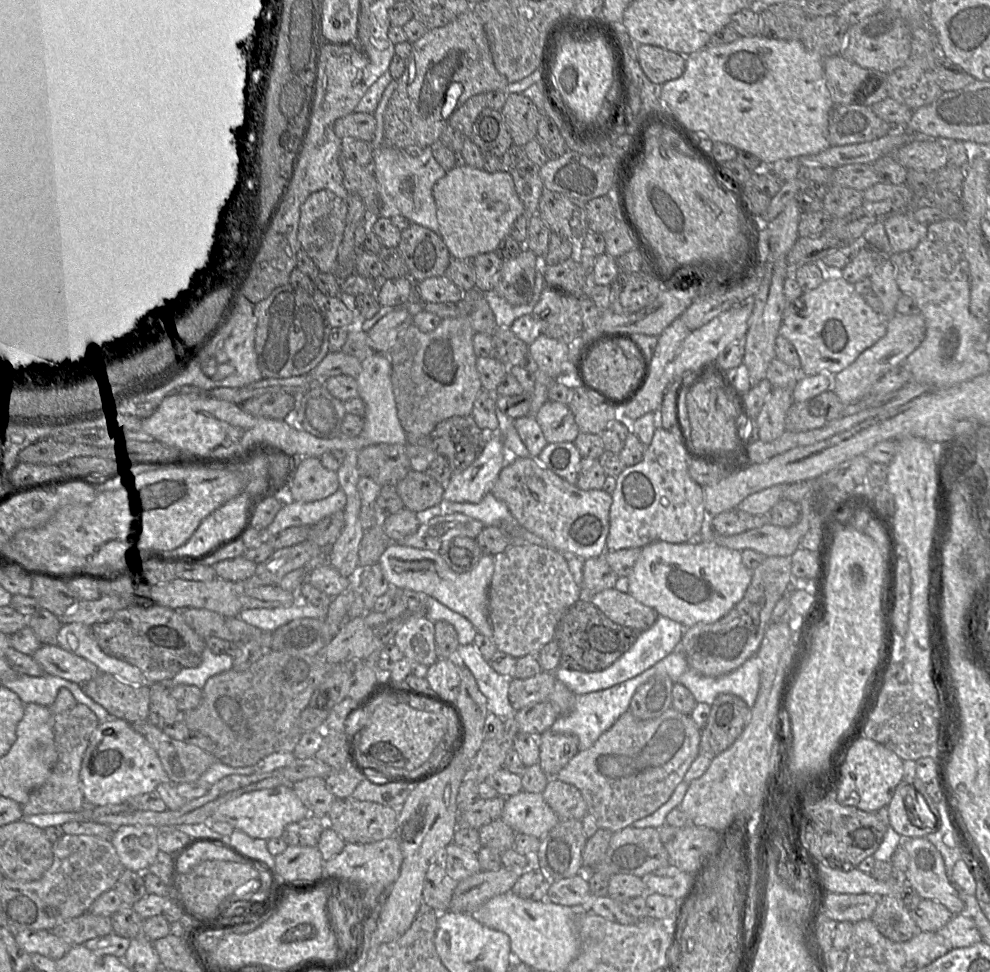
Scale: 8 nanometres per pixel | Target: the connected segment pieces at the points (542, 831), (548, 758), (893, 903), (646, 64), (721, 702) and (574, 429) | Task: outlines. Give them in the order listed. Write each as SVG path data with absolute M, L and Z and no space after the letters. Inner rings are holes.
M524 790L505 798L500 819L517 834L528 834L538 839L544 837L560 821L545 802L542 793Z
M551 729L537 736L539 742L539 765L553 778L578 752L579 739L573 734L559 734Z
M882 896L871 916L878 931L894 942L905 942L921 931L899 896Z
M651 45L639 46L638 61L646 77L658 85L678 79L686 67L685 56Z
M719 694L711 705L707 723L701 730L699 754L711 760L729 748L749 722L751 708L740 697Z
M547 400L534 418L547 443L574 442L580 432L570 408L564 403Z

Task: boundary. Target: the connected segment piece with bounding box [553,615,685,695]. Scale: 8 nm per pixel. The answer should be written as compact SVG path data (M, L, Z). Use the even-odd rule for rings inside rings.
M659 615L655 623L649 629L640 632L634 644L606 669L596 672L584 672L559 666L553 671L553 674L575 695L587 694L610 688L639 675L672 653L676 648L678 649L678 644L681 641L684 629L682 624Z

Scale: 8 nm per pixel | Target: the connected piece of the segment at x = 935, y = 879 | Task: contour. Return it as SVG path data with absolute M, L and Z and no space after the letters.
M901 837L901 843L909 855L908 867L905 871L906 879L918 892L922 899L930 899L944 905L953 915L962 912L963 901L959 898L954 884L949 881L943 857L936 847L923 837Z

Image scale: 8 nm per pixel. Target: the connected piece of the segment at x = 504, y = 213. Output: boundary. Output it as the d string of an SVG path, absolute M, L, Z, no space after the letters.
M467 164L460 167L455 166L434 184L432 195L436 204L439 234L451 257L462 260L472 260L479 254L496 251L500 241L510 234L514 221L525 213L513 178L509 172L505 171L489 173L483 168L474 168Z

